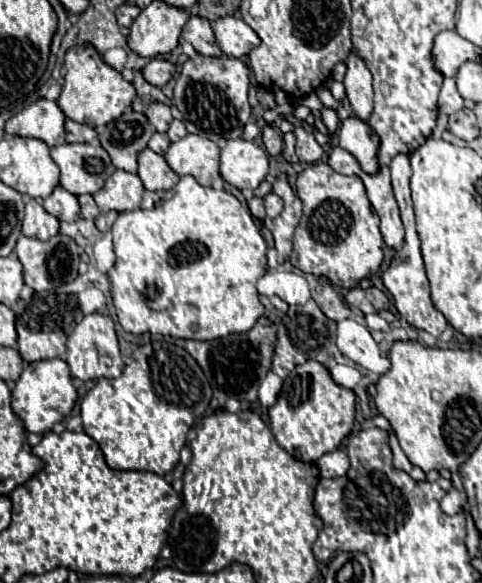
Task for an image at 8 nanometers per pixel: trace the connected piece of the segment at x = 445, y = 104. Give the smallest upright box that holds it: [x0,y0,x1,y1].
[438,79,464,115]

